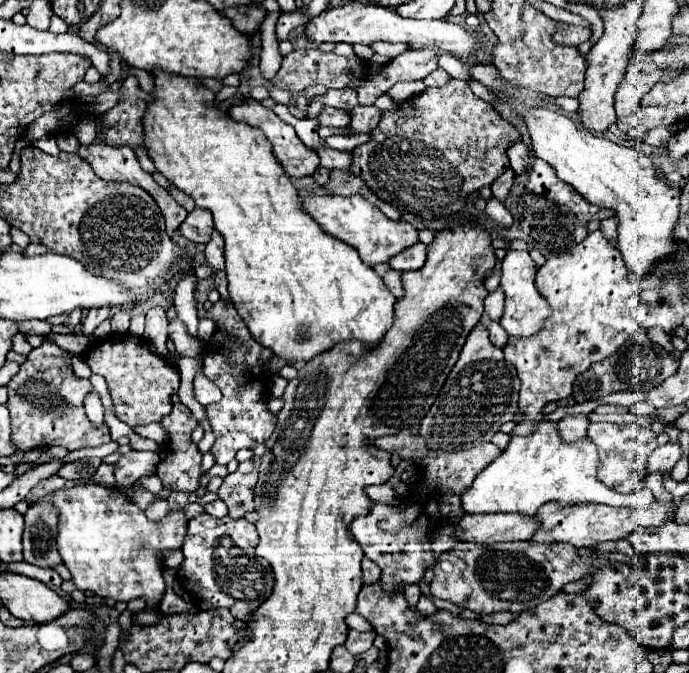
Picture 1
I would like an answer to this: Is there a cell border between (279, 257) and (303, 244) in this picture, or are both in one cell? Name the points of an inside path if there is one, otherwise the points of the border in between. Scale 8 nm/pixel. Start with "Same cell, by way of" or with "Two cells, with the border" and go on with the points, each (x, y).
Same cell, by way of (290, 249)

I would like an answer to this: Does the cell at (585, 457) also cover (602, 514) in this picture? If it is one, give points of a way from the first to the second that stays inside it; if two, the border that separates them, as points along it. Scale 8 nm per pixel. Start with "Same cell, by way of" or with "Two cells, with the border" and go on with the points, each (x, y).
Two cells, with the border (583, 503), (604, 504), (611, 505), (612, 507), (630, 507), (631, 509), (648, 509), (648, 507), (651, 506), (654, 500), (656, 500)

